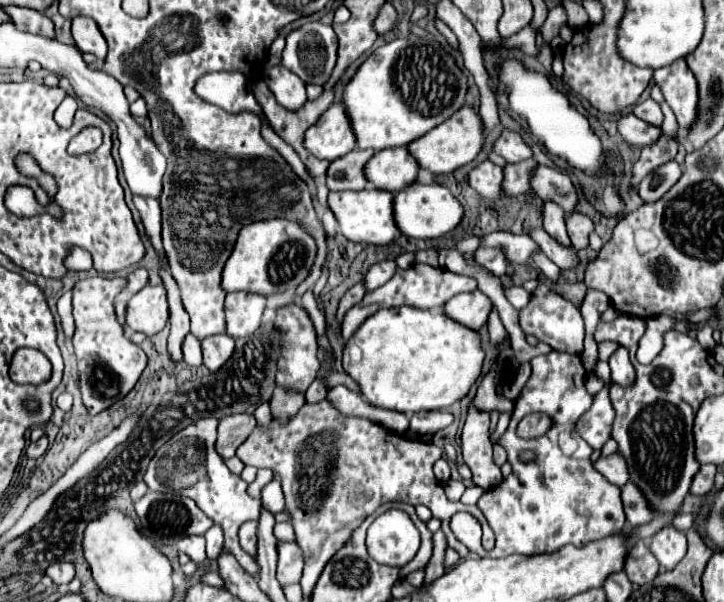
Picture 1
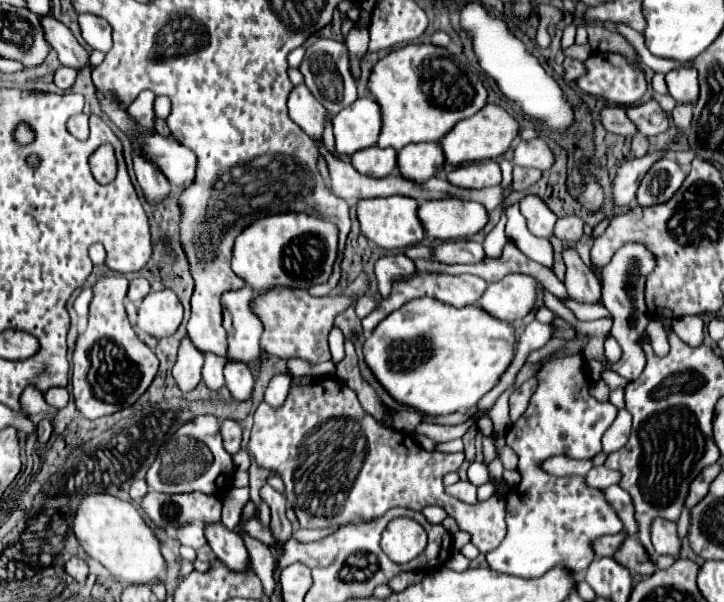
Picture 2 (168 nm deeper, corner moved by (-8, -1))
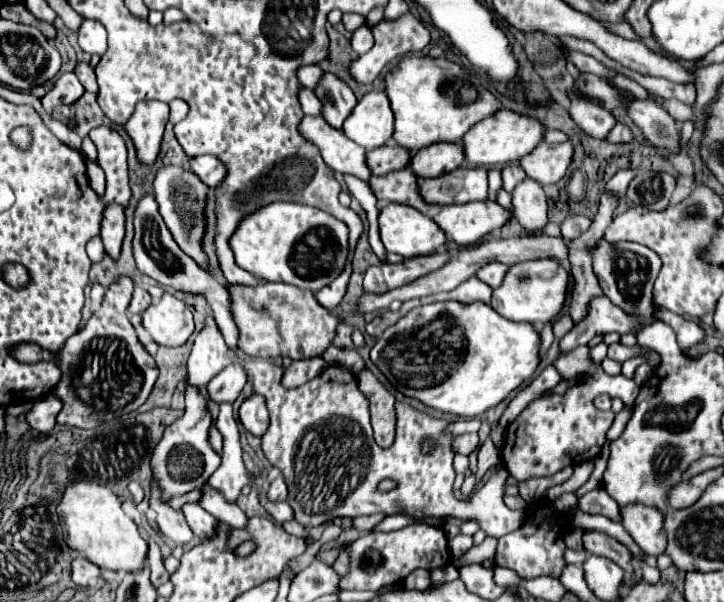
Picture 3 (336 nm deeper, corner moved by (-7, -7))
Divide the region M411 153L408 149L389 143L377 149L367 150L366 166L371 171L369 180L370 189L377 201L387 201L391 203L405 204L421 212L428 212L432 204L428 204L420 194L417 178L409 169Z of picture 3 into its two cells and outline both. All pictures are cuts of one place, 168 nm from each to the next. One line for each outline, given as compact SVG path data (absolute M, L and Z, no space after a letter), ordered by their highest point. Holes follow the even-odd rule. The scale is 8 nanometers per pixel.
M389 143L367 150L366 166L371 176L381 176L409 167L411 153L408 149Z
M409 167L386 175L371 176L369 185L377 201L405 204L425 213L432 207L420 194L417 178Z

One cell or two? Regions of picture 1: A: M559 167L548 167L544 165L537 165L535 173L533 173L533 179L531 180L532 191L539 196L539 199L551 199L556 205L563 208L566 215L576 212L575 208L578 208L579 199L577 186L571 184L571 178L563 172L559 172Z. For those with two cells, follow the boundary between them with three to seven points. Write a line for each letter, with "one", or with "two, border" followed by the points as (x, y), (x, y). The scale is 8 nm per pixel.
A: one

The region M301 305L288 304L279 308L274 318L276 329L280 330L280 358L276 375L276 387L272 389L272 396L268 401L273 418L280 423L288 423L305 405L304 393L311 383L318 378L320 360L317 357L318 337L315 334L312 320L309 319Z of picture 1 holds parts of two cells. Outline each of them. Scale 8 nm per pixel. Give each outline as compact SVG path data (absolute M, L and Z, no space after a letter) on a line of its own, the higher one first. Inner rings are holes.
M292 303L279 308L274 318L274 325L276 329L280 330L280 341L282 343L276 385L283 387L285 392L305 393L311 383L318 378L321 365L317 357L318 337L309 317L301 305Z
M276 385L268 403L273 418L284 424L291 421L306 402L304 393L285 392L283 387Z

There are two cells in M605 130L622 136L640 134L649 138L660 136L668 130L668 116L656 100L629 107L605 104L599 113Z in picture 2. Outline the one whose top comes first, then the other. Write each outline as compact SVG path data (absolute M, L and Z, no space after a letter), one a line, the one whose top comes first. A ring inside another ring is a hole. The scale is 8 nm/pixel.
M656 100L626 107L626 115L635 124L638 134L649 138L668 130L668 116Z
M605 104L599 113L600 122L605 130L610 133L622 136L632 136L638 134L635 124L626 115L626 108L615 105Z

